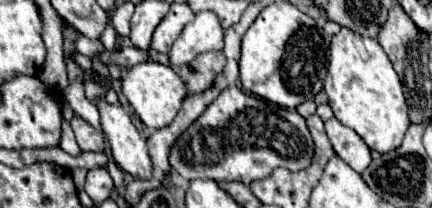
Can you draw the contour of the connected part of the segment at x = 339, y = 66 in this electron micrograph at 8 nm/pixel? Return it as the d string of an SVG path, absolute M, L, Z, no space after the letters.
M342 28L340 34L332 38L324 92L328 94L328 106L334 110L334 116L344 126L352 128L370 150L384 154L402 144L402 138L410 126L408 106L400 76L392 68L392 62L380 48L378 40L368 40Z

